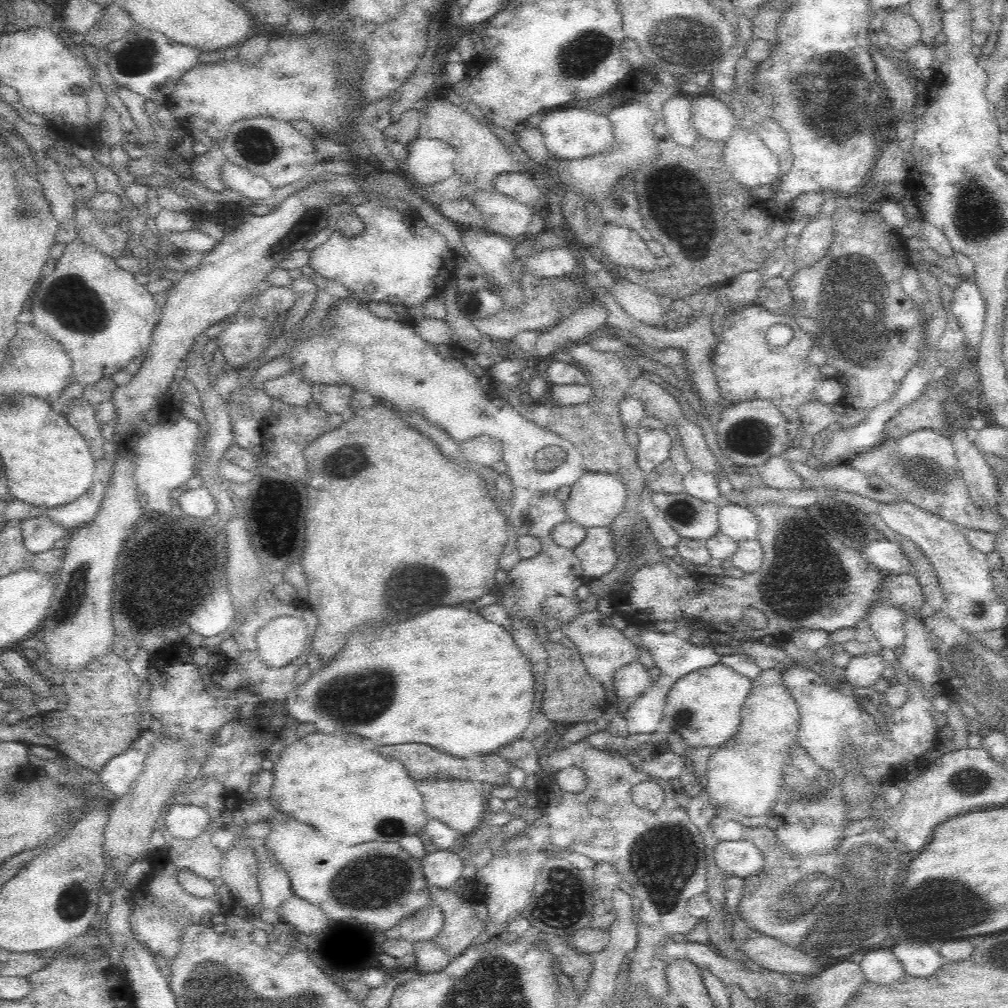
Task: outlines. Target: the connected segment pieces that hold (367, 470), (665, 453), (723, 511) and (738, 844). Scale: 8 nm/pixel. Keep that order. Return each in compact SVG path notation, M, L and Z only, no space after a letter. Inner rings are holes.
M374 404L368 408L349 412L345 421L338 428L316 438L312 444L303 451L307 465L307 514L306 536L299 566L303 568L307 579L308 595L304 606L313 612L316 622L315 633L311 634L310 647L312 652L320 655L322 664L341 651L345 645L346 636L352 629L366 628L386 622L394 624L398 620L408 620L420 612L428 612L434 606L446 606L446 604L458 604L458 602L472 602L478 600L484 594L499 590L495 582L496 572L499 568L499 558L509 541L511 531L508 518L497 508L497 503L491 496L491 486L482 480L482 476L466 466L460 466L458 462L446 458L440 448L434 444L432 438L418 432L410 424L406 424L404 418L400 418L394 410Z
M640 426L637 436L640 439L640 444L635 449L637 464L645 474L649 474L670 458L673 443L664 430L649 430L644 426Z
M720 502L719 532L740 542L756 539L759 529L758 519L748 508L738 504Z
M727 840L718 841L716 843L713 857L716 866L726 873L726 876L738 876L743 879L750 879L756 877L762 870L765 859L763 858L762 851L749 840Z

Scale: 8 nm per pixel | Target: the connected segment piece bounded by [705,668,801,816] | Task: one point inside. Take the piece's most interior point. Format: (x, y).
(748, 774)

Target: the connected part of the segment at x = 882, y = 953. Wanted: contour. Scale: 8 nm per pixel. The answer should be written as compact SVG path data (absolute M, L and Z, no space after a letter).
M870 950L860 962L860 968L866 980L878 984L894 984L906 974L902 962L890 950Z

